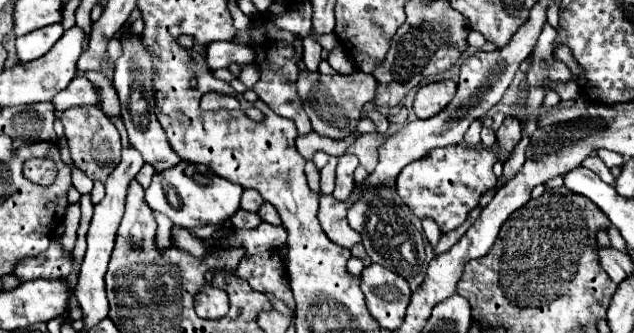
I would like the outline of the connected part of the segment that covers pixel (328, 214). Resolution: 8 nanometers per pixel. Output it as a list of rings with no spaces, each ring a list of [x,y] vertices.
[[[321,195],[321,207],[319,207],[319,221],[327,237],[341,245],[351,249],[355,243],[359,243],[357,231],[353,231],[345,219],[349,203],[335,203],[331,195]]]

